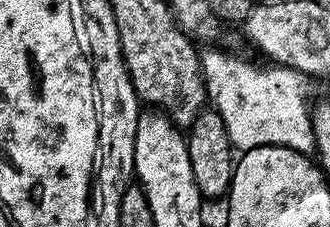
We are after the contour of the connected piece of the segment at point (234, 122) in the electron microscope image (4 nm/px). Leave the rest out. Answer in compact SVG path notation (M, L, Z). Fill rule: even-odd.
M202 49L200 56L206 95L217 114L223 116L227 136L238 151L260 146L286 146L302 152L314 149L313 116L309 102L311 79L308 74L300 74L297 70L276 64L266 65L264 70L225 50Z

